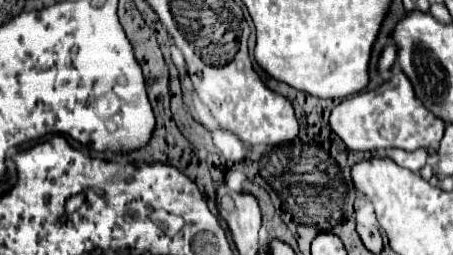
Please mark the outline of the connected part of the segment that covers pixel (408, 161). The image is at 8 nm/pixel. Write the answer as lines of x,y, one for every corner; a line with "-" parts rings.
389,148
385,150
385,154
401,168
407,168
411,172
419,172
425,166
427,160
427,150
415,150
415,152
407,152
407,150
399,150
399,148

